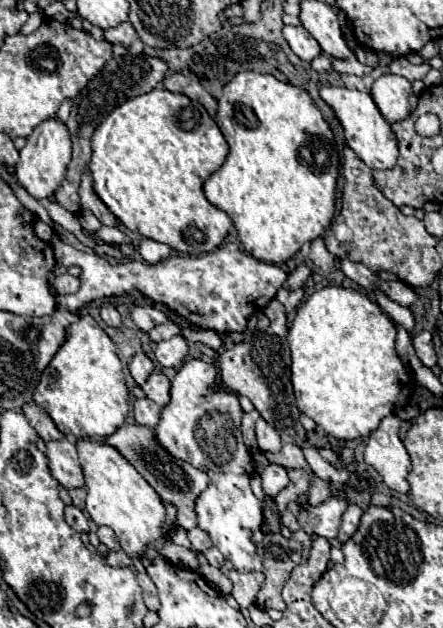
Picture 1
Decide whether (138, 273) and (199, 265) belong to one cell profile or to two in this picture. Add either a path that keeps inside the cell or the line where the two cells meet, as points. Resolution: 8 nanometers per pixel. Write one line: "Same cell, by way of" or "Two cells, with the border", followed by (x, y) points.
Same cell, by way of (169, 272)

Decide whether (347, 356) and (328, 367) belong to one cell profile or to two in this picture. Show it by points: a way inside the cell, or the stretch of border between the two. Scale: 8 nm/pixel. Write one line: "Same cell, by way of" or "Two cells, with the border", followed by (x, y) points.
Same cell, by way of (336, 358)

